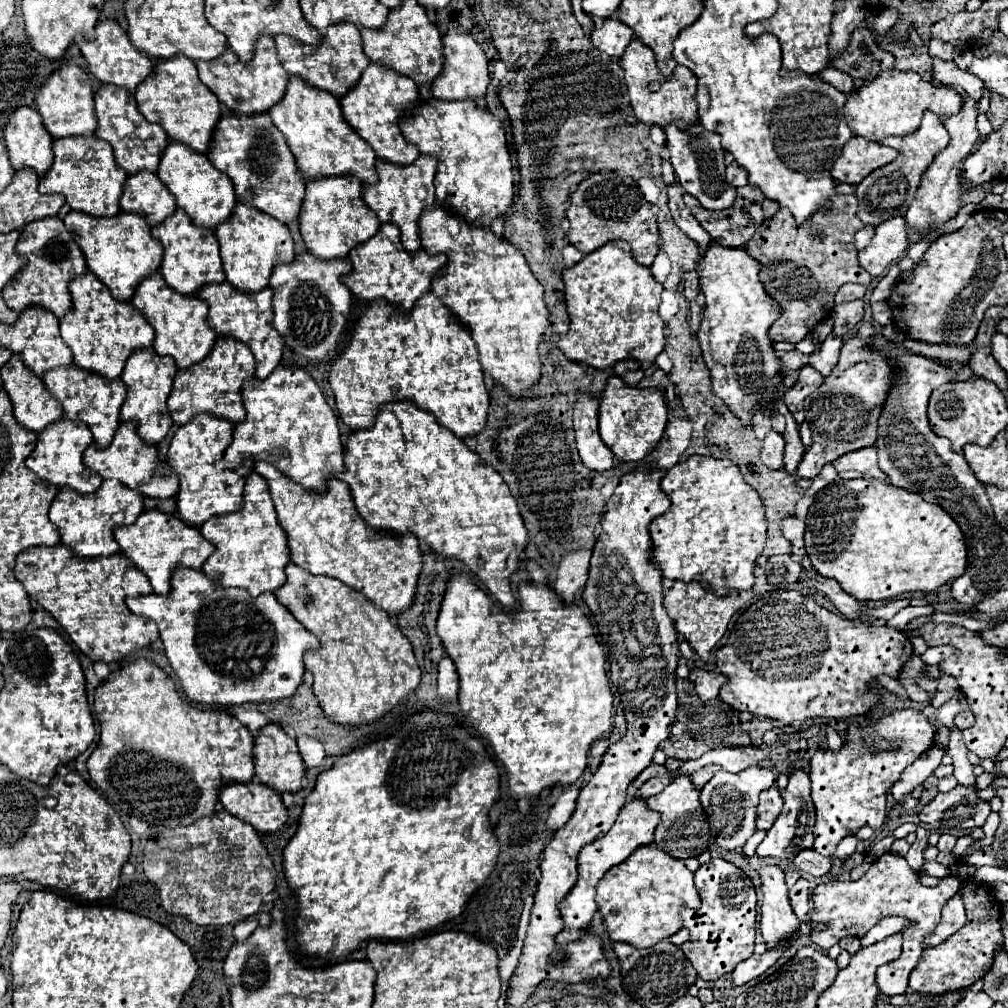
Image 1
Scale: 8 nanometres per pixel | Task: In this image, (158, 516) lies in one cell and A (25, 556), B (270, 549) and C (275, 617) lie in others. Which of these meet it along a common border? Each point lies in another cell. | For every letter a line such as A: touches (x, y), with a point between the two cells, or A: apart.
A: touches (138, 568)
B: touches (208, 542)
C: touches (170, 579)

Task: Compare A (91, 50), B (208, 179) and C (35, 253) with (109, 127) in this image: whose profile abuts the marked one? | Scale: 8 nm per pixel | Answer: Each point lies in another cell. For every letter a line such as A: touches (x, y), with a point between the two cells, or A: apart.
A: touches (119, 87)
B: touches (162, 155)
C: apart

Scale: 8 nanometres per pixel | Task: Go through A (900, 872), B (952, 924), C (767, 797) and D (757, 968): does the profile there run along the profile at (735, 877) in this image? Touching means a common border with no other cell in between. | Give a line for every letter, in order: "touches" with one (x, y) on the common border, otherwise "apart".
A: apart
B: apart
C: apart
D: touches (738, 963)

